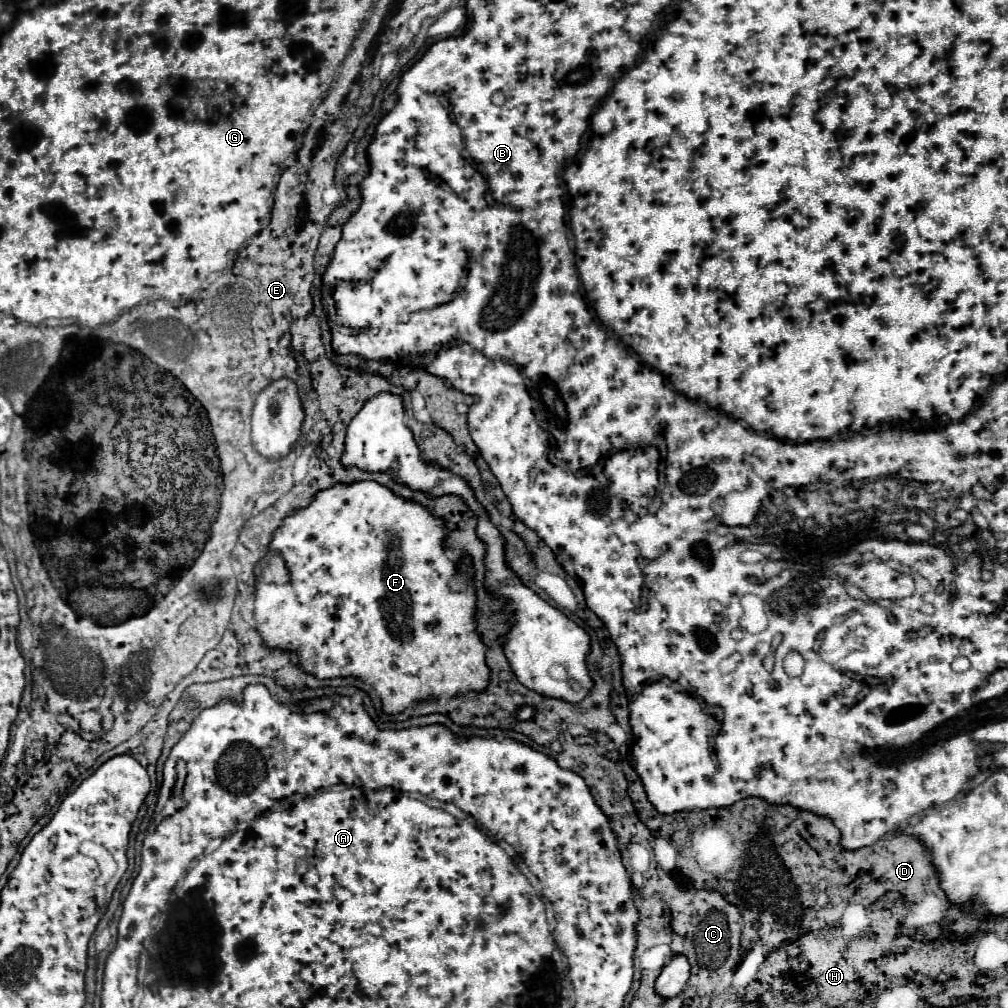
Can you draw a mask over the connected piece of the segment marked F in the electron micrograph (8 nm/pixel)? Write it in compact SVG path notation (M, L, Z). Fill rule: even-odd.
M355 482L355 484L337 484L333 488L321 490L313 502L307 508L297 510L297 514L287 516L283 526L275 532L275 538L271 542L273 550L279 550L279 554L285 558L285 564L291 572L291 580L285 586L275 584L257 584L255 590L255 620L259 626L259 632L269 648L287 648L297 654L299 664L305 672L317 676L317 678L343 678L343 676L355 676L363 682L371 684L377 696L383 702L383 710L397 714L405 708L413 706L419 700L427 698L443 698L443 696L457 696L467 690L483 692L489 682L489 668L485 664L485 652L481 638L475 632L475 590L471 586L471 578L461 578L459 566L455 560L449 560L449 552L443 548L447 528L441 518L433 518L431 512L411 500L403 500L395 496L389 488L377 484L377 482ZM451 584L461 584L459 588L451 590Z

